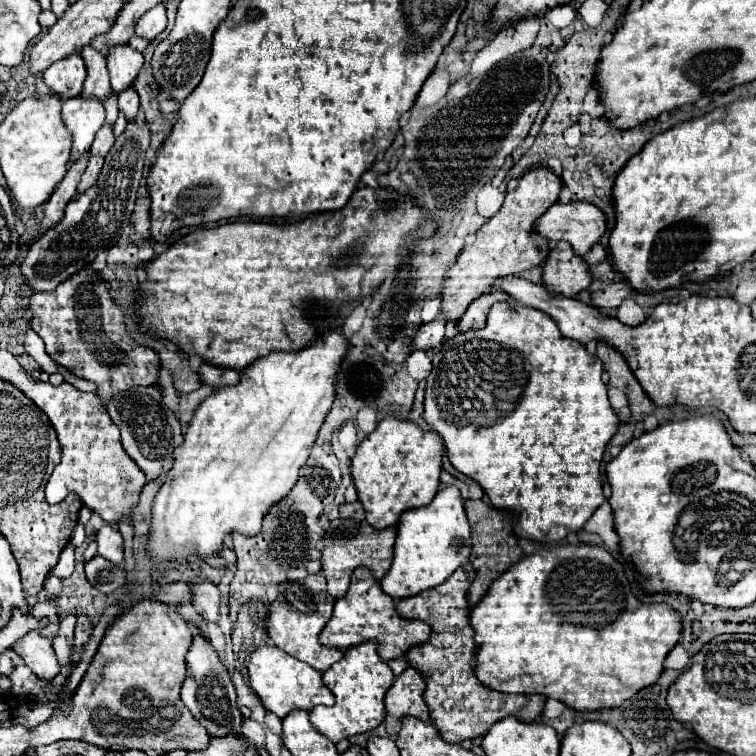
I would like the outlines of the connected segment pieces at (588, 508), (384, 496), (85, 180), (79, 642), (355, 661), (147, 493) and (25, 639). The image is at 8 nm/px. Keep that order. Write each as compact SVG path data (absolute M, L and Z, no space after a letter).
M508 304L492 306L484 328L460 332L458 336L444 342L440 352L434 354L432 362L434 362L434 368L426 382L424 420L432 426L432 430L436 430L442 436L442 440L446 444L448 460L452 462L452 466L458 472L462 472L464 476L476 480L480 484L480 488L486 492L486 496L490 498L490 504L494 508L510 512L512 524L514 524L514 534L518 538L528 538L528 540L536 540L536 542L560 542L570 532L578 532L586 524L586 520L594 514L594 510L604 502L602 482L600 482L600 462L602 462L606 444L610 442L610 438L616 434L616 430L620 426L620 420L608 402L608 388L602 382L602 362L598 362L598 358L594 358L594 356L588 356L584 344L564 338L562 332L558 330L556 322L548 314L534 310L534 308L526 308L526 306L512 310L512 308L508 308Z
M394 416L380 420L376 430L358 444L350 466L366 522L378 530L390 528L396 526L404 510L430 504L440 484L442 454L444 446L436 432L424 432L414 422L396 420Z
M92 156L92 158L90 158L90 164L88 164L88 168L86 168L86 172L84 172L82 180L80 180L78 192L88 190L90 184L96 182L96 178L98 178L98 174L100 174L100 170L102 170L102 162L104 162L104 158L98 158L98 156Z
M78 612L76 614L78 622L76 622L76 628L74 628L74 644L72 644L72 668L70 672L78 666L78 662L82 660L82 652L84 652L84 646L86 642L90 640L92 636L92 622L90 618L84 614L84 612Z
M366 640L358 646L352 646L344 652L344 658L338 660L334 666L330 666L322 674L324 686L334 694L336 704L332 708L318 706L310 710L310 722L314 730L318 730L322 736L326 736L330 742L340 742L342 738L350 738L354 734L368 732L376 728L384 716L384 696L388 688L394 684L394 674L386 662L382 662L376 654L376 642Z
M162 478L158 480L150 480L142 494L140 494L140 502L138 506L134 508L134 514L132 514L132 524L134 524L134 534L136 536L142 536L150 530L150 522L152 522L152 502L154 502L154 496L156 492L160 490L162 486Z
M38 630L28 632L20 640L12 644L12 648L24 658L28 668L44 680L52 680L60 672L60 664L56 660L52 642L48 638L42 638Z

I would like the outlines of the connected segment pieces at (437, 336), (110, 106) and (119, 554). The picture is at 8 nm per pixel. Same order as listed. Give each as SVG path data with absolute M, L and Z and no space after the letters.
M438 314L438 318L434 322L422 324L410 342L412 350L428 352L428 350L436 348L438 342L442 342L442 338L444 338L444 328L446 328L446 320L442 318L442 314Z
M112 90L112 96L104 100L104 108L106 108L106 122L114 124L116 116L118 116L118 100L116 100L116 92Z
M106 524L104 528L98 530L96 534L96 542L98 542L98 554L114 564L122 564L124 562L124 542L122 542L122 534Z

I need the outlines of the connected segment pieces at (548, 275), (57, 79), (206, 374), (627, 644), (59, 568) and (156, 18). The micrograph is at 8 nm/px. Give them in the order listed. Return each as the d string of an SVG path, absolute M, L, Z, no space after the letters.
M556 242L542 268L542 284L552 294L570 298L586 290L590 280L586 262L572 252L568 242Z
M70 54L58 62L54 62L44 74L44 82L48 88L62 96L64 100L80 96L80 88L86 80L86 66L80 54Z
M204 362L200 366L200 370L198 370L198 376L200 376L200 380L204 384L220 388L220 386L234 386L234 384L238 384L240 372L232 370L232 368L218 368L218 366L212 366L212 364Z
M576 544L576 546L558 546L558 548L538 548L534 554L522 558L516 566L510 566L498 580L492 582L490 590L486 596L472 606L470 610L470 626L474 628L474 642L478 646L476 650L476 678L486 684L488 688L494 688L498 692L510 692L510 694L542 694L546 698L554 698L564 702L568 708L578 710L578 712L594 712L602 708L618 708L624 700L632 698L636 692L640 692L646 686L652 686L662 670L664 670L664 658L668 652L678 644L682 624L680 624L680 614L672 610L666 604L642 604L638 602L632 592L630 584L626 582L622 566L600 546L586 546L586 544Z
M70 544L70 546L66 546L66 548L62 550L60 560L58 560L58 564L54 566L52 574L54 574L56 578L68 578L72 572L74 572L74 546Z
M158 4L140 16L140 20L136 22L136 34L142 38L148 38L148 40L154 40L158 34L164 32L166 26L168 26L166 6Z

